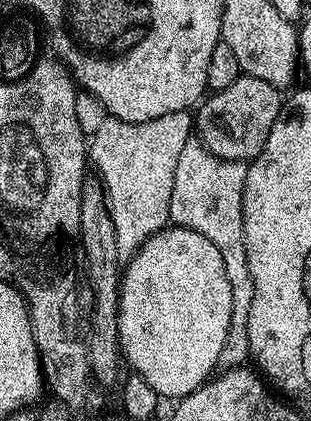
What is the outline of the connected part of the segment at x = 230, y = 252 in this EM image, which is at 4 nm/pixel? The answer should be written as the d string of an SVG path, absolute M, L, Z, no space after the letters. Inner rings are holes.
M190 140L182 148L174 168L174 188L168 209L168 217L175 225L202 232L202 236L206 236L206 240L210 240L210 244L222 252L226 276L232 285L232 315L226 344L222 344L220 353L221 371L243 367L250 358L250 351L244 345L248 340L248 332L242 328L242 324L247 323L252 303L252 277L244 255L244 172L245 167L241 163L222 160L200 145L199 141Z

